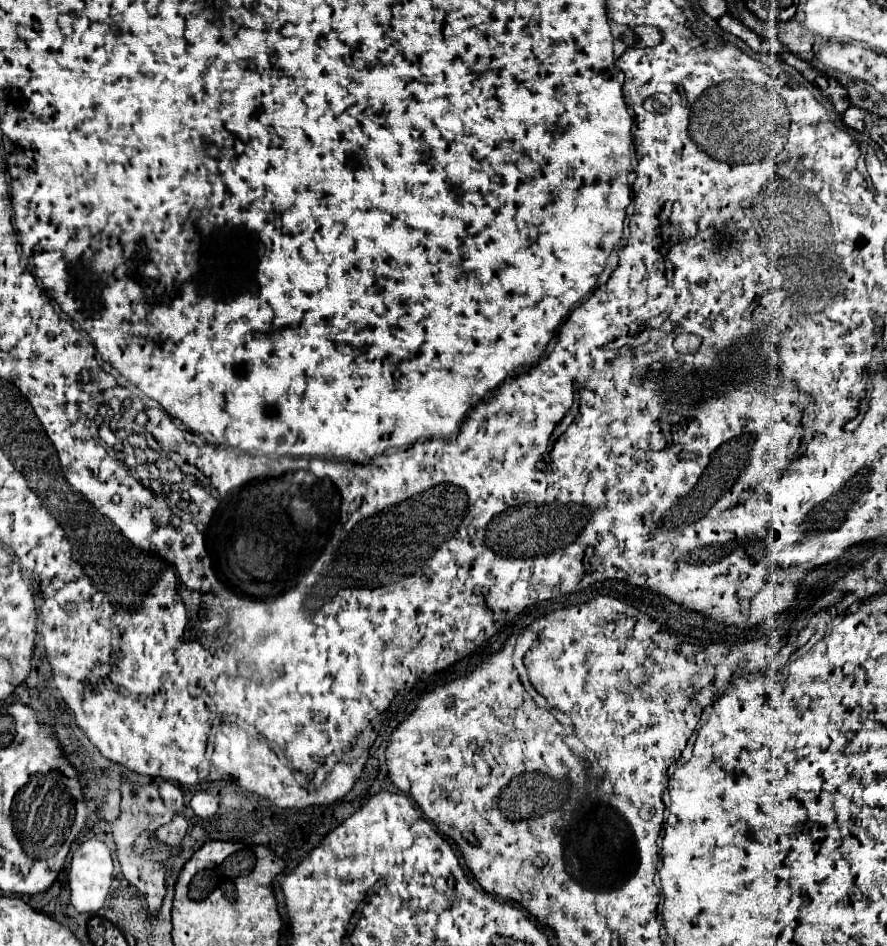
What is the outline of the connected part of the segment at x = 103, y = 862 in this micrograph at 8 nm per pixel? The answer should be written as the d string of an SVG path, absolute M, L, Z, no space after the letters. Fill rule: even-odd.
M90 837L78 845L78 849L72 855L72 869L68 875L70 893L72 893L70 901L78 913L94 913L94 907L104 905L104 899L106 899L110 885L112 885L112 873L114 873L112 851L106 847L104 841Z

